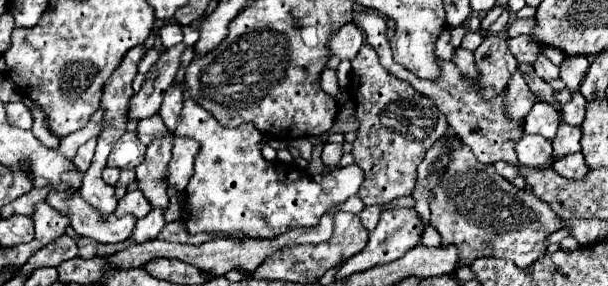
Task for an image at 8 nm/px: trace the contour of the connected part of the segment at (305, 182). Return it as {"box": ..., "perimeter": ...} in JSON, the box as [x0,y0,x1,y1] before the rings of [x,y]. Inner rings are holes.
{"box":[177,95,363,239],"perimeter":[[[185,95],[183,103],[183,113],[179,115],[179,125],[177,131],[183,131],[185,137],[191,137],[199,141],[199,153],[195,157],[195,173],[189,179],[189,185],[185,189],[185,203],[183,203],[183,213],[181,219],[185,221],[185,227],[191,235],[195,233],[225,233],[231,239],[275,239],[277,235],[285,233],[289,227],[313,227],[315,223],[321,221],[323,213],[329,207],[341,205],[347,201],[347,197],[355,195],[363,183],[363,171],[357,165],[341,167],[331,173],[323,175],[323,185],[311,181],[305,173],[299,173],[293,165],[279,165],[273,161],[267,161],[261,155],[263,149],[263,133],[255,129],[251,123],[243,123],[239,127],[223,127],[211,113],[207,113],[201,105],[195,105],[191,97]],[[273,215],[285,215],[285,223],[273,223]]]}

